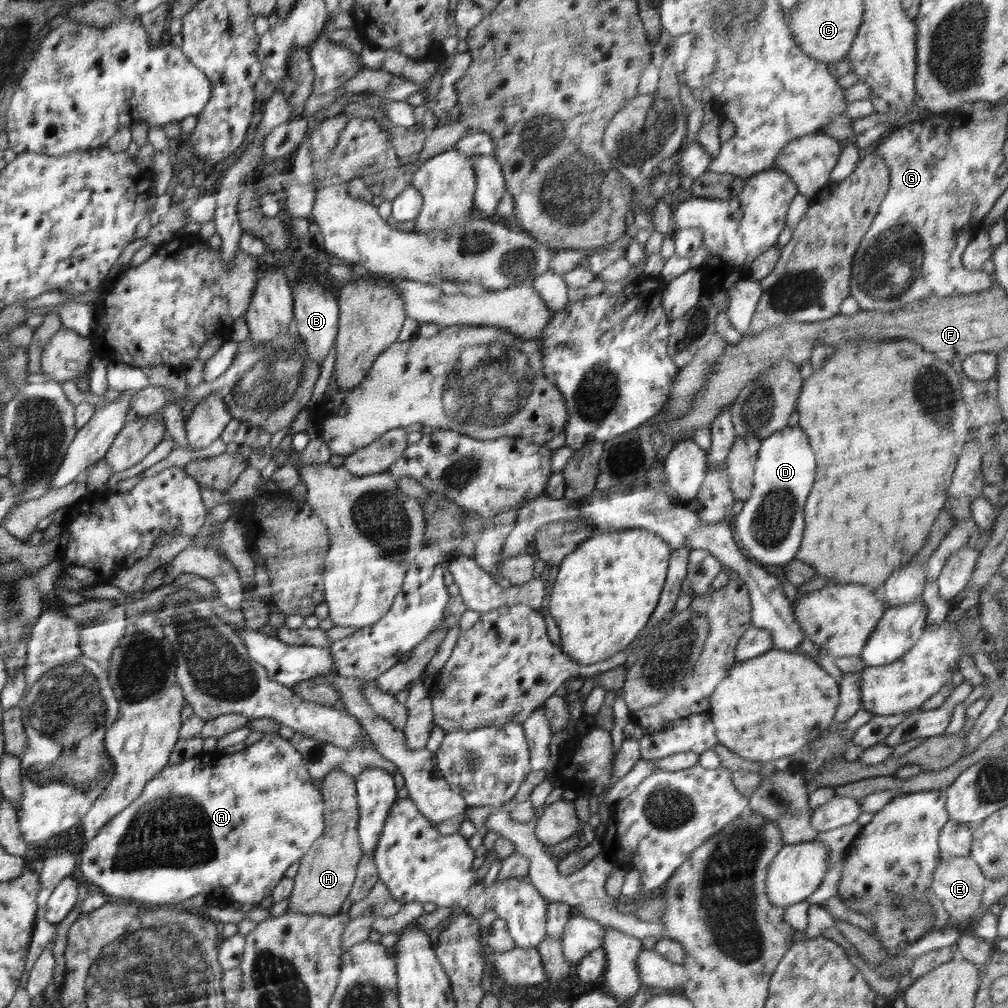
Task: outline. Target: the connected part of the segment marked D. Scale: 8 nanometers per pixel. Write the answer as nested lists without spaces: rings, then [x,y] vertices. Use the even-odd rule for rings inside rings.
[[[799,426],[786,427],[780,432],[775,432],[761,441],[753,475],[753,490],[748,500],[744,502],[742,512],[730,520],[735,529],[734,536],[740,540],[740,549],[745,551],[748,557],[755,558],[761,566],[767,564],[786,565],[798,552],[804,532],[804,504],[806,496],[810,494],[810,488],[816,478],[816,460],[814,452],[808,444],[808,436],[800,430]],[[798,512],[798,524],[792,524],[794,516]]]

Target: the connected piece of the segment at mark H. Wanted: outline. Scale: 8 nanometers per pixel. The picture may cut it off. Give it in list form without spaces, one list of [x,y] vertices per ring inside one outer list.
[[[338,768],[330,770],[322,782],[324,801],[324,830],[312,848],[299,860],[299,869],[294,876],[294,884],[285,913],[322,914],[334,916],[340,913],[356,878],[358,863],[362,858],[360,838],[358,838],[359,810],[355,778]]]

